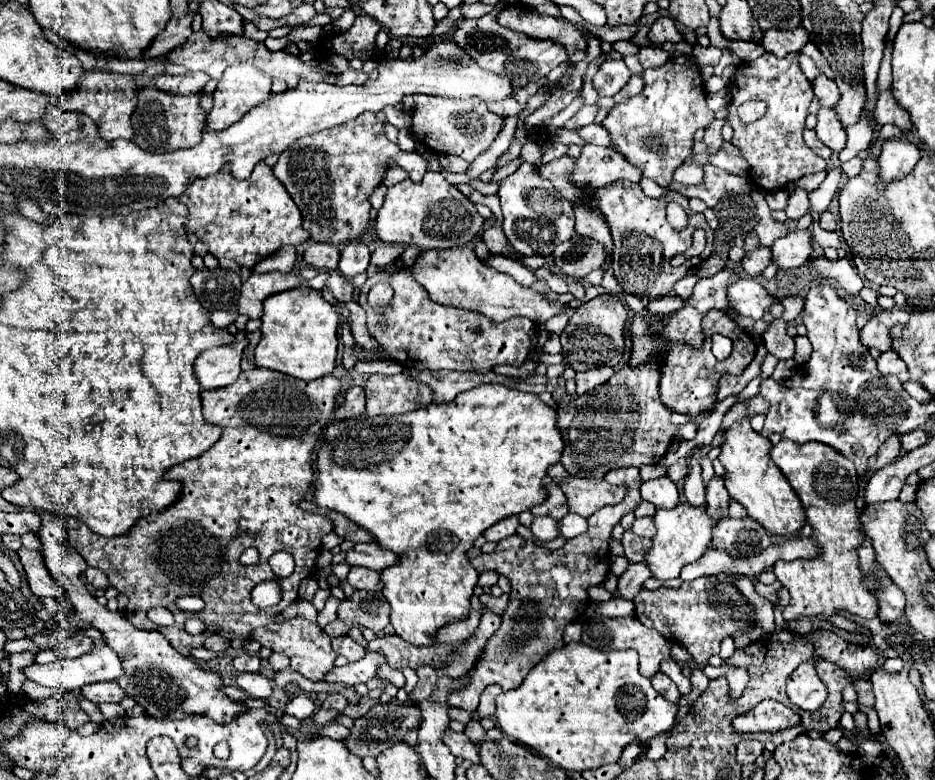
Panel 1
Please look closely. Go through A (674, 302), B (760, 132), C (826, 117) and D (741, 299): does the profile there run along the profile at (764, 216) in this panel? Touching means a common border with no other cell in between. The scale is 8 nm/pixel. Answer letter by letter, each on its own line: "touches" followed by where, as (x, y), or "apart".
A: apart
B: touches (760, 189)
C: apart
D: apart

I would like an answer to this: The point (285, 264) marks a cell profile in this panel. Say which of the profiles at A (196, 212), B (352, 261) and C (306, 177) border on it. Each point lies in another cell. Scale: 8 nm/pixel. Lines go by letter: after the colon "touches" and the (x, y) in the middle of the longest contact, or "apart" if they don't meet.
A: touches (275, 252)
B: apart
C: apart

